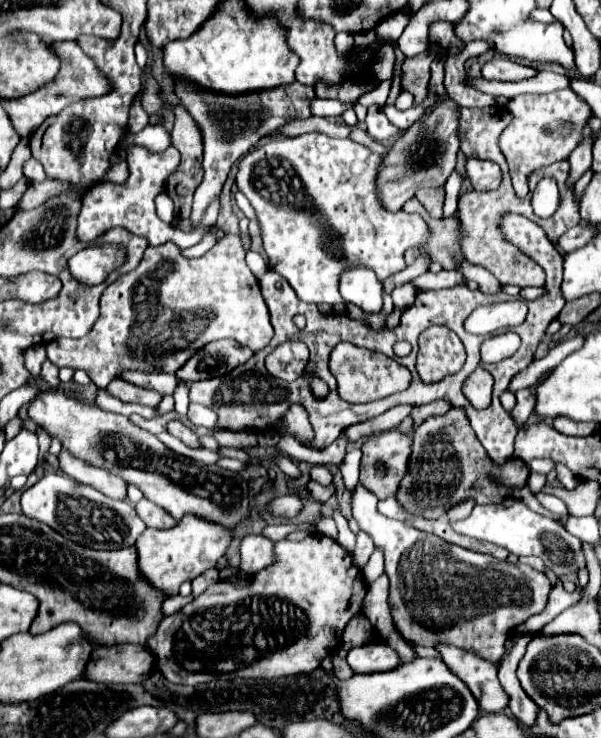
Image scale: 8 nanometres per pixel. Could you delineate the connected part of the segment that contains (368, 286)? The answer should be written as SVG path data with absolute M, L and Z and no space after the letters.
M367 267L347 269L339 277L339 293L347 303L355 303L363 311L379 311L383 307L383 285Z

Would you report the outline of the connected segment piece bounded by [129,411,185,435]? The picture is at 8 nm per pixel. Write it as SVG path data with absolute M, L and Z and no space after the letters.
M171 411L171 413L167 413L167 415L161 415L161 417L155 417L155 419L144 419L137 414L129 417L129 421L131 421L133 425L137 425L137 427L149 431L149 433L155 433L155 435L157 435L157 433L163 433L165 427L167 427L167 421L171 421L171 419L181 419L181 421L183 421L185 417L177 417L175 411Z

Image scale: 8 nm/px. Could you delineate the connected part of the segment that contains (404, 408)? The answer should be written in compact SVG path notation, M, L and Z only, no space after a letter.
M399 405L399 407L393 407L389 411L385 411L383 415L375 417L375 419L369 419L365 423L359 423L359 425L353 425L349 429L345 429L349 441L357 441L361 437L369 437L377 431L385 431L385 429L391 429L395 425L399 425L409 413L411 413L411 405Z

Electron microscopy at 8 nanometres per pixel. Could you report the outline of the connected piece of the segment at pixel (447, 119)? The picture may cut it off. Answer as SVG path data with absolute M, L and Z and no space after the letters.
M447 99L431 115L421 117L405 133L397 135L397 143L393 145L389 155L383 157L383 165L377 179L377 187L385 209L397 211L403 205L403 201L409 201L415 195L415 191L421 187L445 185L445 181L455 169L457 151L459 151L459 139L457 139L459 113L455 107L457 103Z

